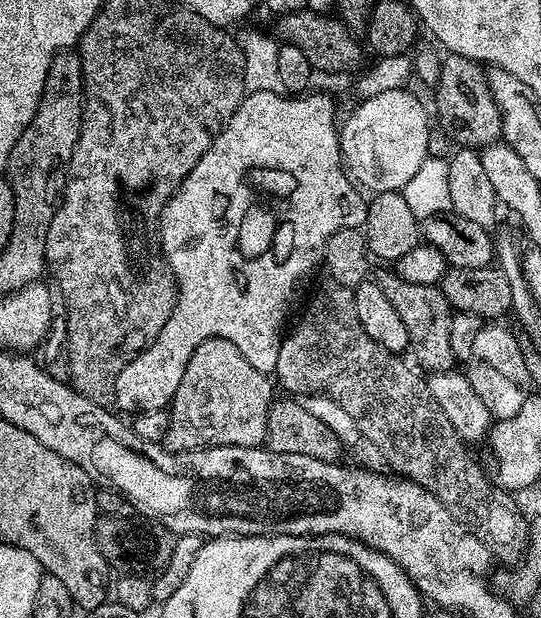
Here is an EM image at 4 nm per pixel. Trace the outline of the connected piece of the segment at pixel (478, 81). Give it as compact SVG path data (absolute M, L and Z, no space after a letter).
M444 54L440 65L440 77L433 86L433 92L435 92L435 111L439 114L439 127L455 142L453 144L460 148L482 149L502 140L501 113L497 109L497 101L493 101L493 93L487 84L484 64L464 55Z

